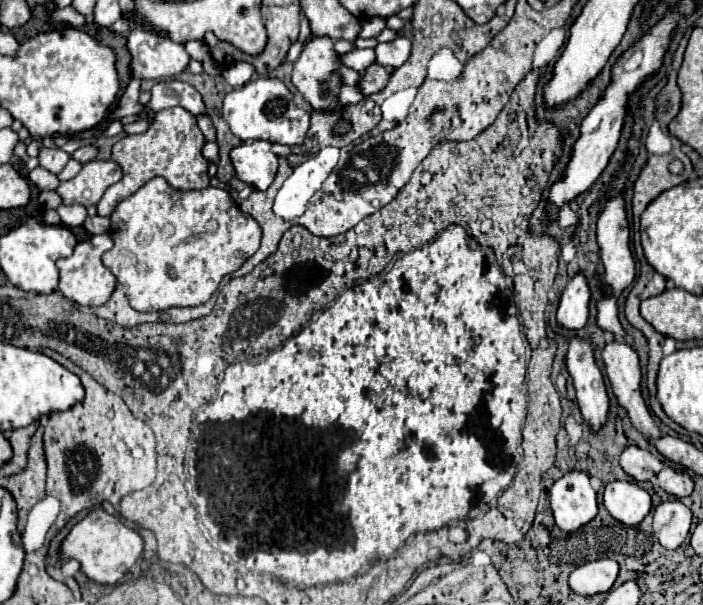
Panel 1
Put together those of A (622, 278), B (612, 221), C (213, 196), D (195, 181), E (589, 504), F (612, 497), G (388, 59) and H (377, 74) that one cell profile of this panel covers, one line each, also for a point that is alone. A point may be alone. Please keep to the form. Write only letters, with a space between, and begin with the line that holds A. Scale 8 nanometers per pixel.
A B
C
D
E
F
G
H

